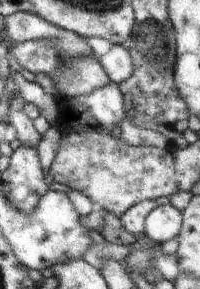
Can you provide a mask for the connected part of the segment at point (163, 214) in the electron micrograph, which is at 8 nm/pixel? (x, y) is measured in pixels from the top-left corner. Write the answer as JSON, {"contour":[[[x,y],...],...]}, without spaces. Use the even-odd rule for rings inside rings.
{"contour":[[[170,203],[158,205],[145,218],[144,234],[156,243],[162,244],[179,234],[183,216]]]}

